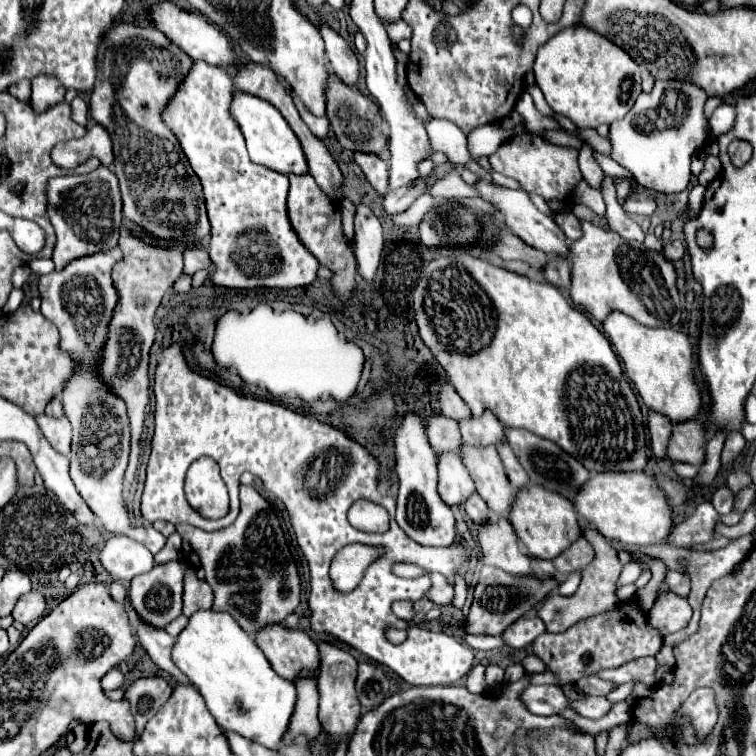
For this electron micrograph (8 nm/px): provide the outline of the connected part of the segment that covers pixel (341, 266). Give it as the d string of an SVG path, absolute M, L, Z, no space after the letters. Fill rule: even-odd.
M290 175L290 193L288 193L288 213L290 213L290 221L298 233L298 237L302 239L302 243L310 249L310 253L325 266L332 271L336 271L336 275L332 277L334 289L338 293L338 297L348 299L354 291L354 271L356 271L356 259L354 253L350 251L344 235L342 235L342 221L340 221L340 209L336 207L334 201L330 201L320 187L316 185L316 181L312 179L312 175Z

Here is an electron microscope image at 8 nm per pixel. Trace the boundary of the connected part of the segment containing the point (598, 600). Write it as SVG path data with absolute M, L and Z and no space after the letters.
M584 529L584 537L592 543L594 551L596 551L596 559L582 571L582 583L578 587L578 591L572 597L562 597L558 593L554 593L552 597L548 597L544 601L544 605L538 609L538 617L544 621L546 631L548 633L564 633L568 627L572 627L576 621L586 619L588 615L596 615L611 611L618 607L620 603L615 593L616 581L618 575L622 571L622 563L618 561L618 553L610 547L610 543L594 529Z

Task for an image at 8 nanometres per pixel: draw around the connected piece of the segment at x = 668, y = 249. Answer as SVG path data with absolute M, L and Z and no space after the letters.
M674 239L674 241L670 241L668 245L664 245L664 255L666 255L666 259L670 259L670 261L676 261L676 259L682 259L684 257L684 243L680 241L680 239Z

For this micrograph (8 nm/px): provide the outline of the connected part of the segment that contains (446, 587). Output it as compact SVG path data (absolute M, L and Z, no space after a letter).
M432 573L432 589L428 591L428 599L432 601L452 601L454 599L454 587L440 575Z

